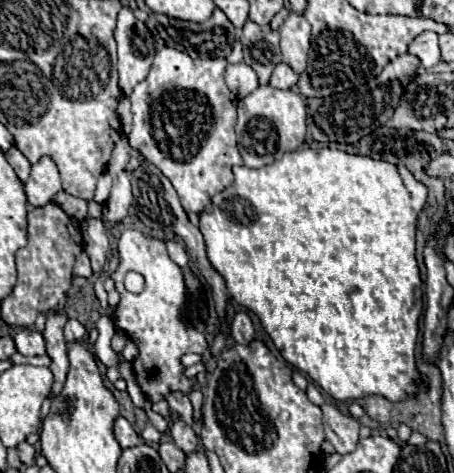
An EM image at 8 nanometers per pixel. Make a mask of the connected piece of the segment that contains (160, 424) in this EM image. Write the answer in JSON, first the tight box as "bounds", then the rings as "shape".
{"bounds":[144,399,168,431],"shape":[[[146,399],[146,403],[144,403],[144,411],[146,411],[148,419],[156,425],[156,429],[158,429],[158,431],[166,431],[166,429],[168,429],[168,421],[166,421],[160,413],[156,413],[156,411],[152,409],[152,405],[154,405],[154,403],[152,403],[150,399]]]}

